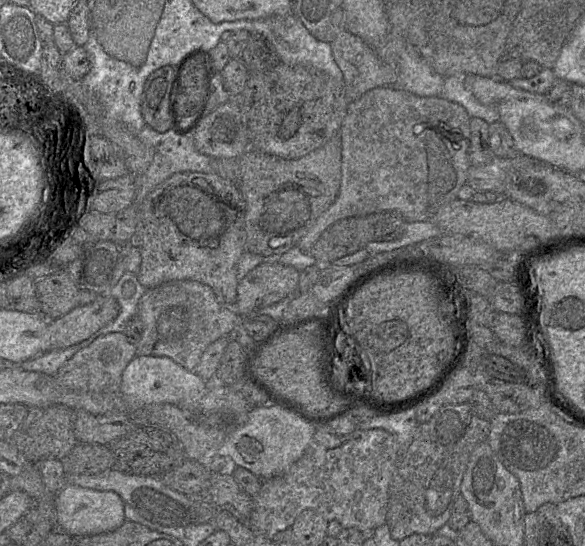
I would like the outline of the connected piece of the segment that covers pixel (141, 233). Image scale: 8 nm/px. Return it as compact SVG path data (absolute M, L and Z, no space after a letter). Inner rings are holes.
M184 171L174 173L152 189L137 208L137 226L128 243L137 247L142 261L139 282L151 289L176 280L192 280L208 285L218 302L232 307L237 297L237 263L245 252L245 201L236 184L217 173Z

